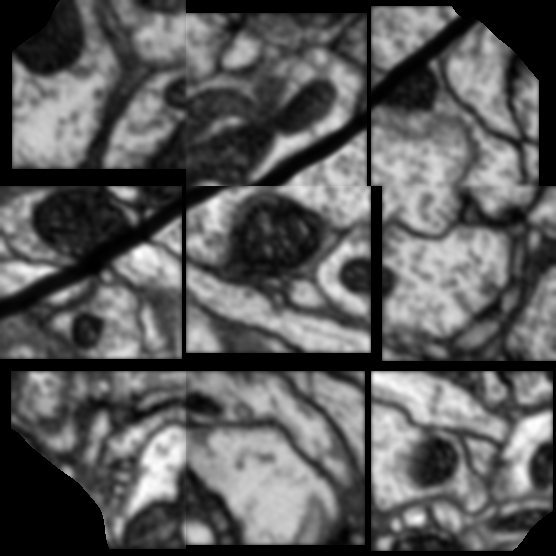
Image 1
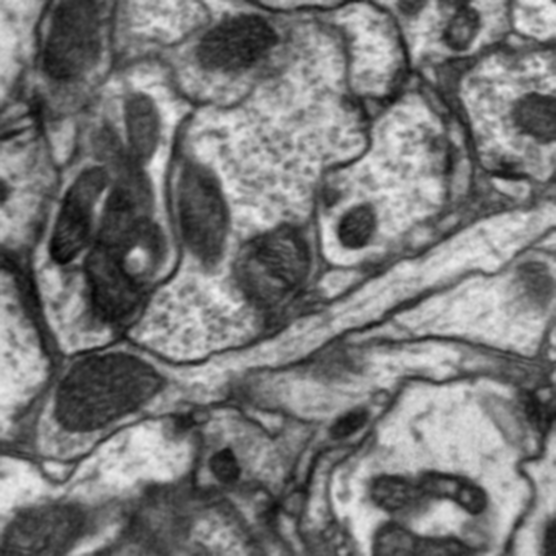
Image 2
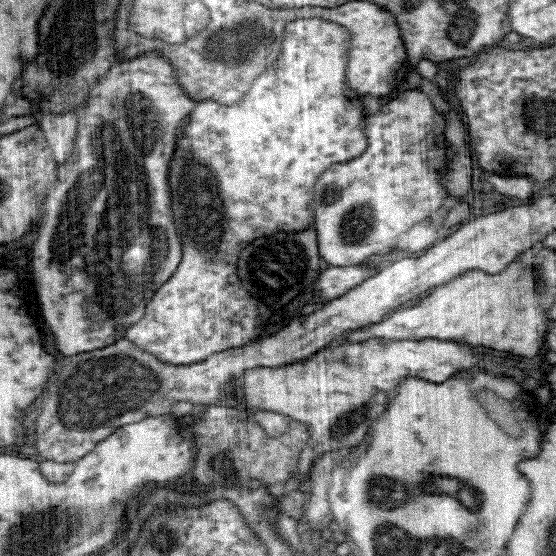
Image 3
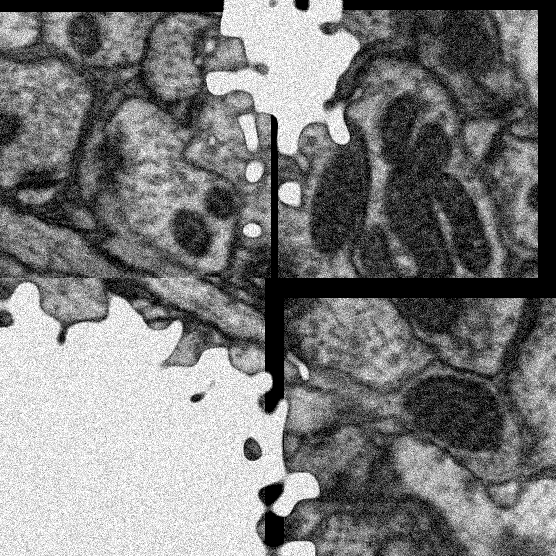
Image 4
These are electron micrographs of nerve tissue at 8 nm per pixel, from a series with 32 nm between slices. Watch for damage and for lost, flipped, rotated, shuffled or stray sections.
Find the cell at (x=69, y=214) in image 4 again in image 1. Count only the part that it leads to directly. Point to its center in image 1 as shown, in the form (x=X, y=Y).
(x=431, y=351)

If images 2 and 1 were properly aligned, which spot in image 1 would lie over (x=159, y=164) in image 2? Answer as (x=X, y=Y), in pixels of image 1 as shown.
(x=292, y=144)

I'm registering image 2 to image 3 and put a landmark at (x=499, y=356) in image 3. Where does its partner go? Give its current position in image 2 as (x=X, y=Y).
(x=499, y=356)

